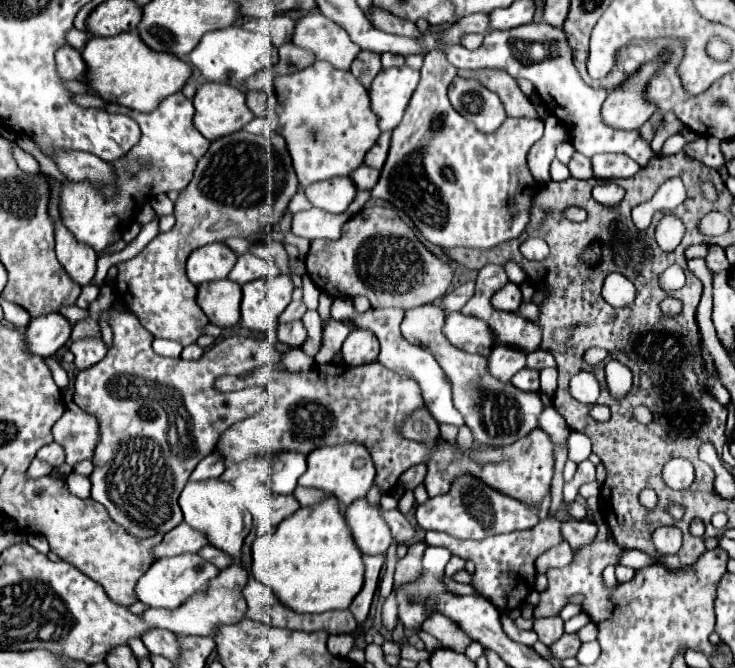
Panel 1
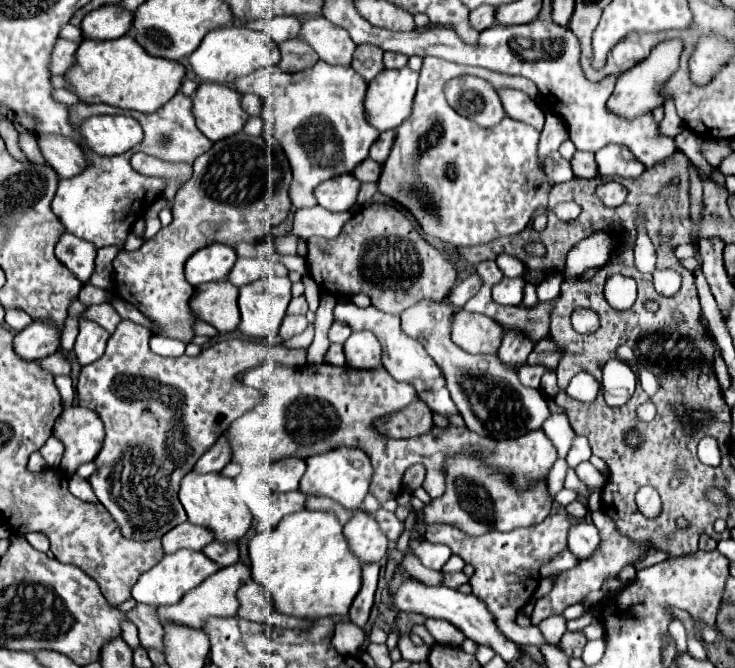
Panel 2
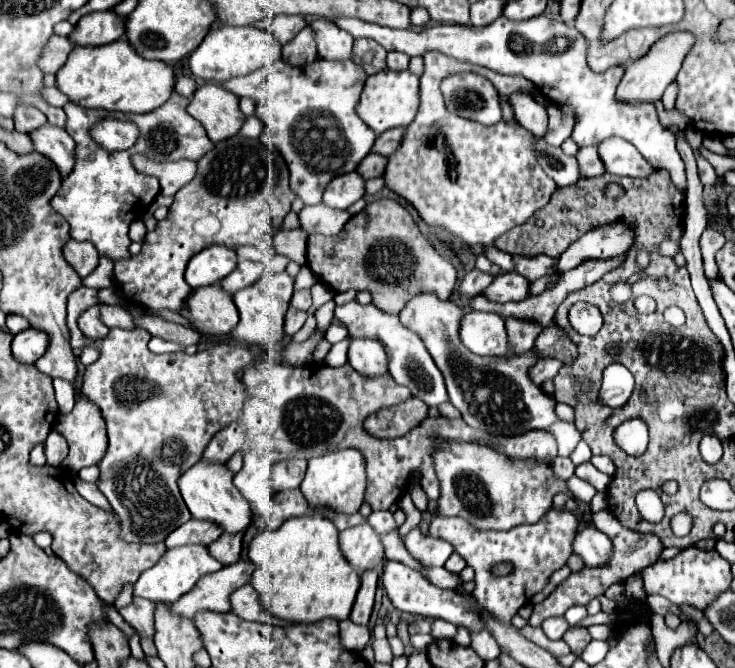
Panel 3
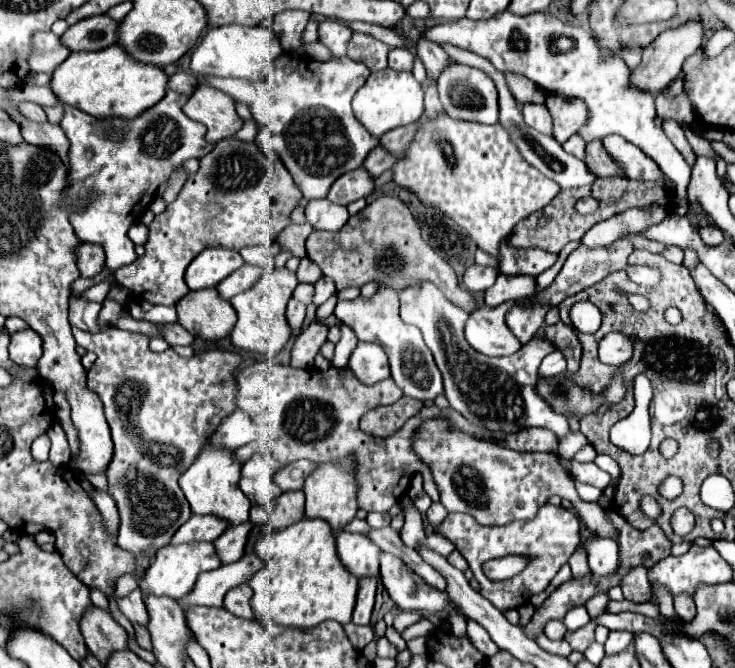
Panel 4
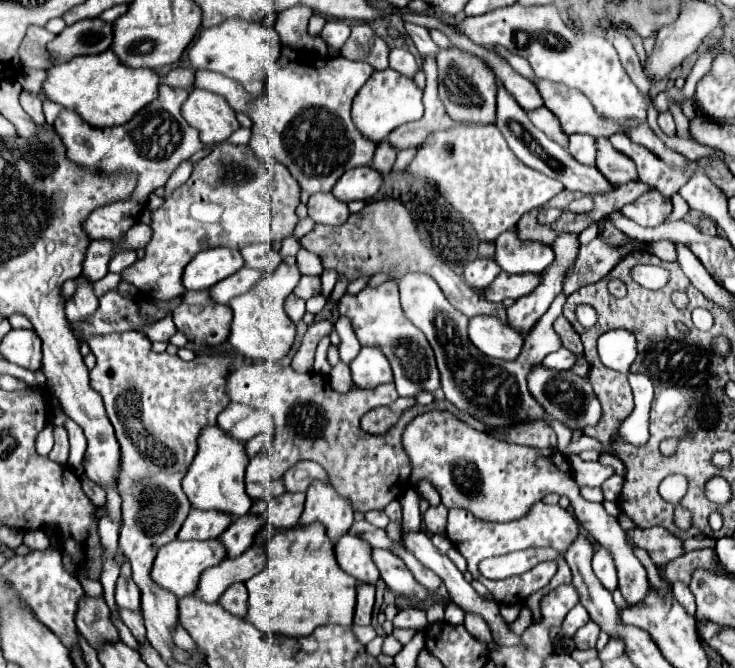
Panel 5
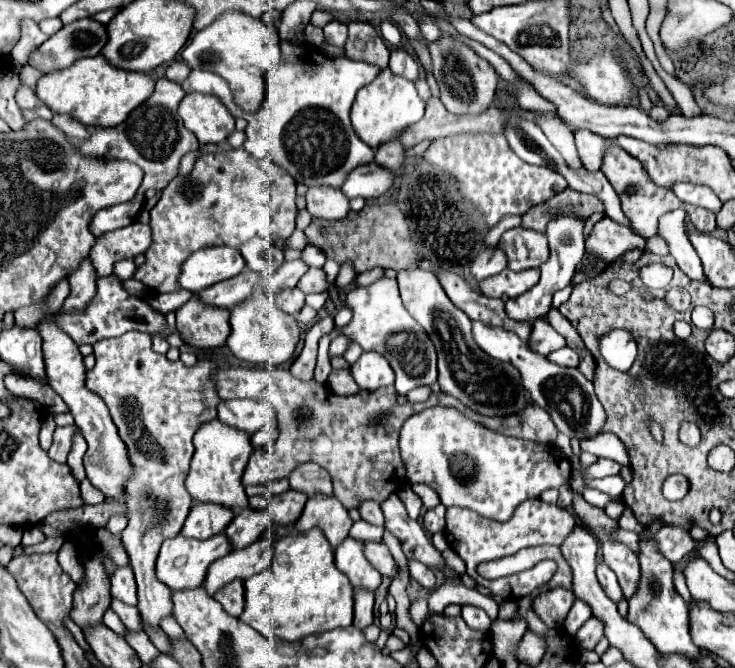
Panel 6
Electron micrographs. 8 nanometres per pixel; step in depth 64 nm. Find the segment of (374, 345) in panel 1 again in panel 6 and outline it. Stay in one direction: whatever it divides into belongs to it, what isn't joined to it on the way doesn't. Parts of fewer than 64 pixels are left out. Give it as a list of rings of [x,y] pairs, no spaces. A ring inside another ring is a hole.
[[[362,352],[350,372],[362,390],[376,390],[394,384],[394,372],[388,360],[378,352]]]

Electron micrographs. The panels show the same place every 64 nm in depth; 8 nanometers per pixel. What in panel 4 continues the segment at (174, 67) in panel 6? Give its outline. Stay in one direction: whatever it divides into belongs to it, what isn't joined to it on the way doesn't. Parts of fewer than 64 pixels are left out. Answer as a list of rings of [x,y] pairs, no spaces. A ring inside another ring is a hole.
[[[176,72],[168,80],[168,88],[170,90],[186,94],[186,96],[190,96],[196,86],[198,86],[198,78],[194,74],[190,74],[190,72]]]

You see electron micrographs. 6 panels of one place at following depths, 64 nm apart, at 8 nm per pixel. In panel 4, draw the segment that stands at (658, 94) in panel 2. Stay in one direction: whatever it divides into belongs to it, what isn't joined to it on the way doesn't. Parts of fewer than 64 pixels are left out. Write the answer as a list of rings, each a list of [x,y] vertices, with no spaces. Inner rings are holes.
[[[698,16],[696,20],[688,20],[684,24],[680,24],[680,28],[662,32],[648,48],[644,48],[642,52],[642,62],[640,66],[632,72],[632,84],[640,90],[650,90],[650,92],[660,92],[664,90],[682,70],[684,60],[694,54],[696,50],[700,50],[702,40],[704,40],[704,32],[706,32],[706,20],[702,16]]]

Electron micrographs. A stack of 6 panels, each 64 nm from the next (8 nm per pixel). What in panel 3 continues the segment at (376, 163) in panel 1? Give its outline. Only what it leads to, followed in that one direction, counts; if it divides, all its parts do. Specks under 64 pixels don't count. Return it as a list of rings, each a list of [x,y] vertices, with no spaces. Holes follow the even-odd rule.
[[[396,128],[396,130],[388,130],[388,132],[380,134],[376,138],[372,152],[378,152],[382,156],[390,156],[392,152],[396,152],[396,146],[400,146],[402,136],[404,136],[404,128]]]

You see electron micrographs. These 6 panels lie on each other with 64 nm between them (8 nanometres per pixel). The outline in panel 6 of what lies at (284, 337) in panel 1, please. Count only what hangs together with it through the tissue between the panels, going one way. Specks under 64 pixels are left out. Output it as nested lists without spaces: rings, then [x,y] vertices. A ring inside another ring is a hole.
[[[288,288],[276,294],[276,306],[288,314],[296,314],[304,306],[304,294],[300,288]]]

